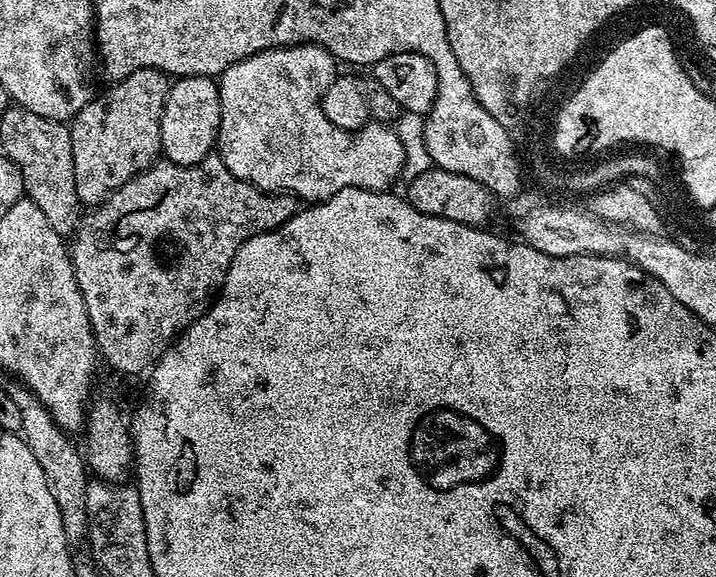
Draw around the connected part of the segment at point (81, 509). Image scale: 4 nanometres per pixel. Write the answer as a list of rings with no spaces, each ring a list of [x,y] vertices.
[[[12,382],[7,385],[10,398],[18,402],[18,411],[22,413],[22,430],[19,435],[24,437],[25,442],[30,446],[34,458],[38,458],[38,466],[42,466],[42,474],[46,474],[46,482],[50,482],[50,494],[54,494],[54,502],[58,502],[58,510],[62,510],[62,526],[66,530],[66,538],[69,545],[76,546],[79,540],[83,541],[88,535],[88,511],[86,510],[86,490],[90,483],[90,473],[86,467],[85,457],[71,444],[69,433],[64,432],[54,422],[50,410],[42,406],[40,399],[19,382]]]

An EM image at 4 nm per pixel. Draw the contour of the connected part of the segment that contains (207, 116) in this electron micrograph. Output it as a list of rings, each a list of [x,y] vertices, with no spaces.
[[[182,76],[169,87],[168,97],[162,110],[160,150],[163,159],[190,166],[205,160],[217,147],[216,136],[220,132],[220,85],[211,76]]]

